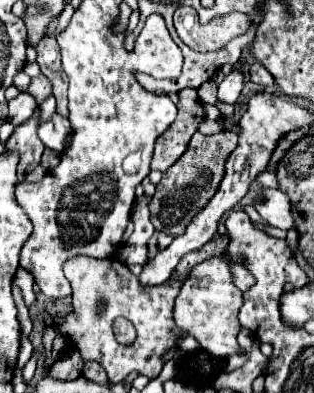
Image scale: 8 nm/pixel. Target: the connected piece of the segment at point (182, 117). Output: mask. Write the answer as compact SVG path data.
M195 89L179 91L177 109L177 119L169 125L163 135L159 135L151 159L151 169L157 169L161 173L165 173L185 153L187 143L191 141L199 123L205 119L205 109Z

